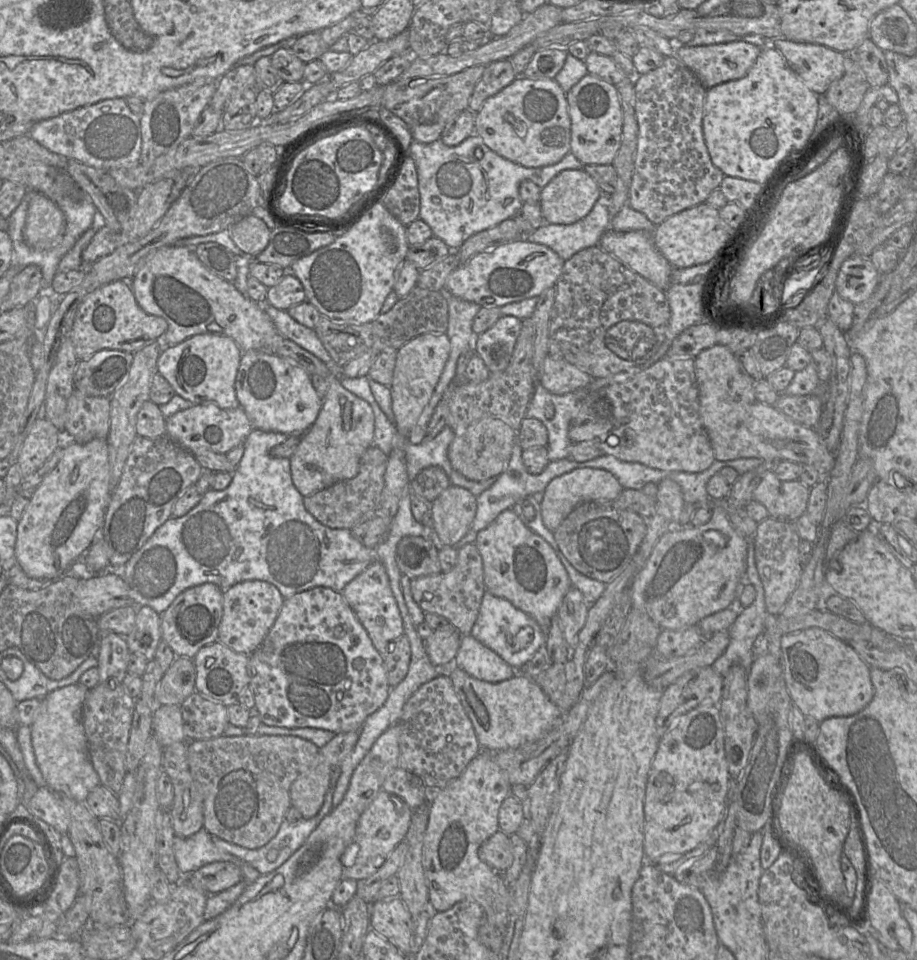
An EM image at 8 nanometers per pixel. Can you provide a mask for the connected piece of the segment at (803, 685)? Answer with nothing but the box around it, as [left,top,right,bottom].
[781,628,874,723]

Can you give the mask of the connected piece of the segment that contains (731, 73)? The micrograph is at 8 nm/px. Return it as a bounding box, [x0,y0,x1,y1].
[675,41,761,89]

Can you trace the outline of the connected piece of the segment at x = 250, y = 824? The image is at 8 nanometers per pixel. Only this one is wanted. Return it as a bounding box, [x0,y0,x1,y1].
[188,735,319,849]

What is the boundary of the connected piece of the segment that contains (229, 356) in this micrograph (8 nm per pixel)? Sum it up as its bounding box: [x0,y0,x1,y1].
[157,334,244,409]

